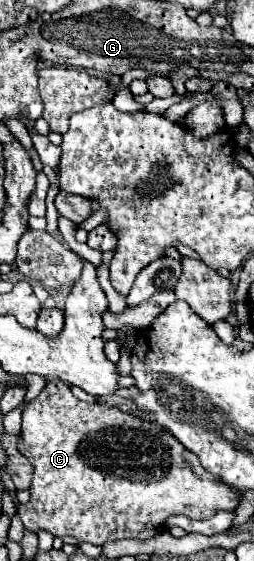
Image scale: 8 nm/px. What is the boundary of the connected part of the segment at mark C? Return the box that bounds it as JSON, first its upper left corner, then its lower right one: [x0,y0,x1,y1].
[17,379,237,545]

